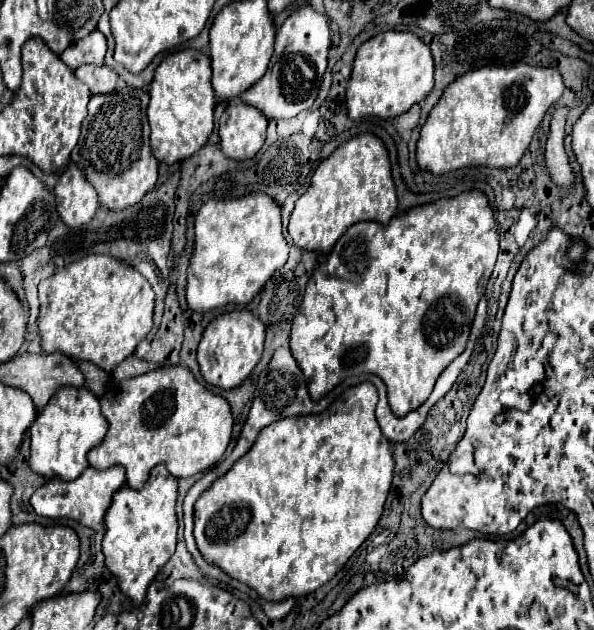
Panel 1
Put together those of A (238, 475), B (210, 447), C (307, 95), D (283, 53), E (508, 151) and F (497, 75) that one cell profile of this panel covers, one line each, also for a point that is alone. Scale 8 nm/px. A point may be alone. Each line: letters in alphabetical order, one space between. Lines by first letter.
A
B
C D
E F

